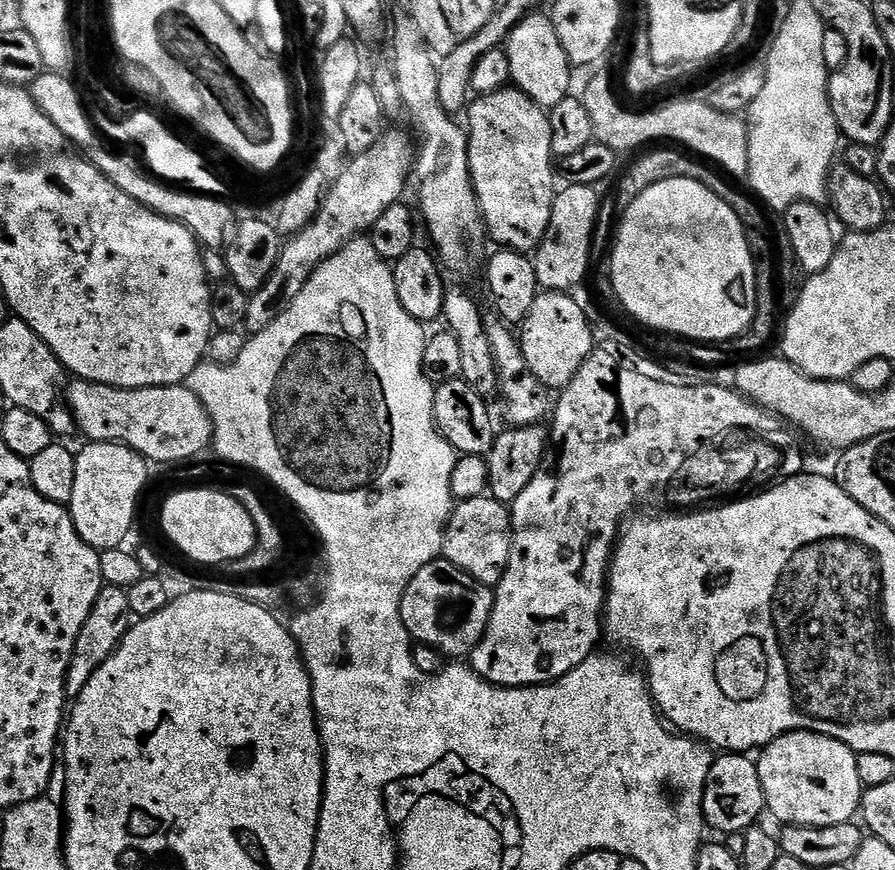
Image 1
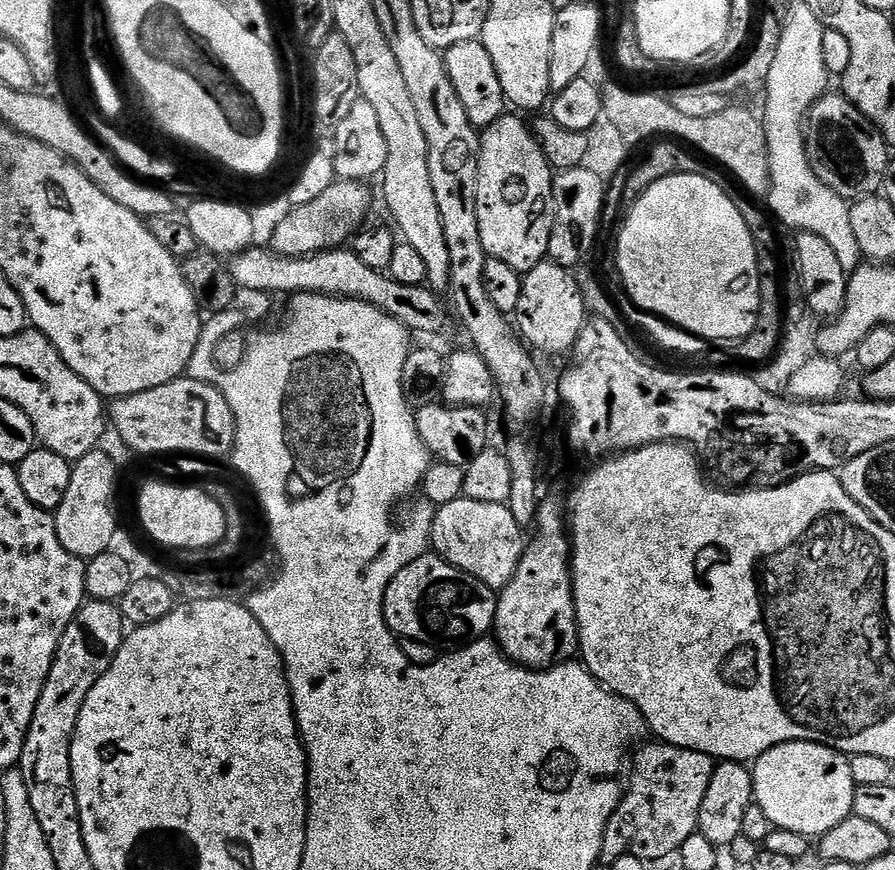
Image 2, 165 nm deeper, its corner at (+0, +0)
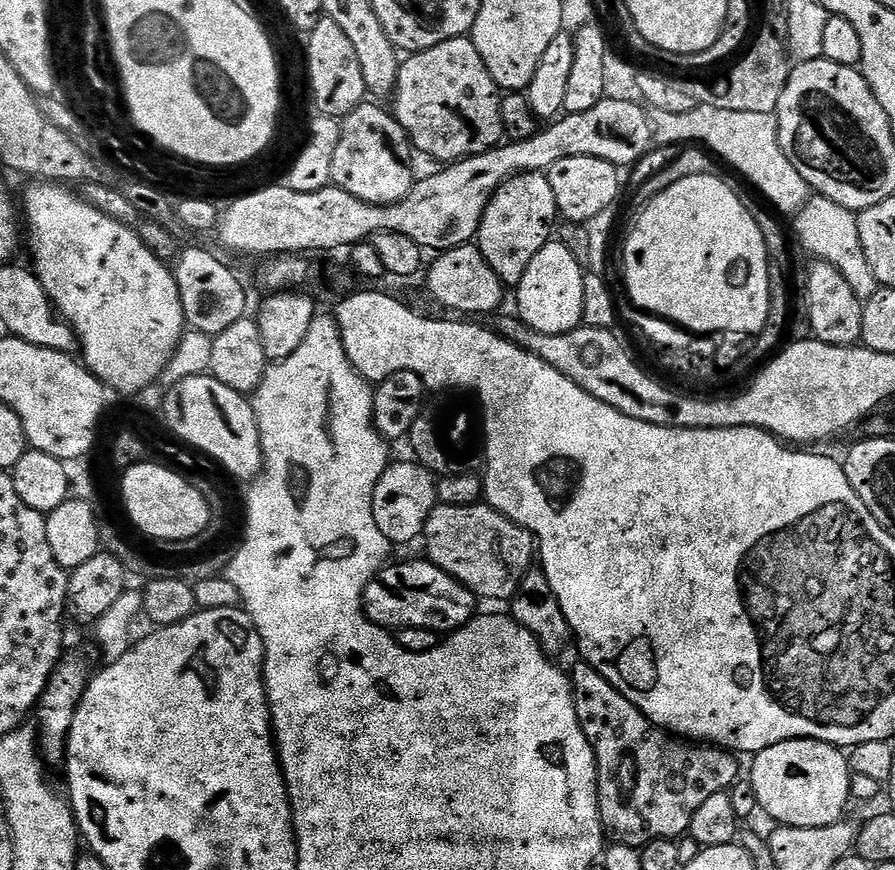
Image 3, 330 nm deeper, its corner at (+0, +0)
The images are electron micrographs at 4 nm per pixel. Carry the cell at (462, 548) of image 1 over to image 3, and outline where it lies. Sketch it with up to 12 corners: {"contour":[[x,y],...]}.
{"contour":[[440,504],[427,559],[488,600],[534,564],[526,529],[487,504]]}

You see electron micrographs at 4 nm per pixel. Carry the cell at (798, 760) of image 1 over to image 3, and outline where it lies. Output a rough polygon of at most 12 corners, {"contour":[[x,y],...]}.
{"contour":[[817,740],[755,753],[756,803],[777,825],[832,824],[847,755]]}

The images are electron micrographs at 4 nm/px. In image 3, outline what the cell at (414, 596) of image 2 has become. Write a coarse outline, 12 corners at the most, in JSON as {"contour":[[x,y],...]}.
{"contour":[[427,558],[389,563],[362,589],[380,628],[451,634],[478,597]]}

